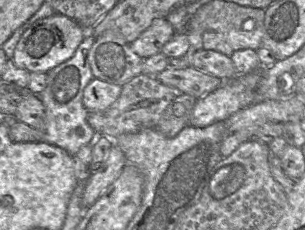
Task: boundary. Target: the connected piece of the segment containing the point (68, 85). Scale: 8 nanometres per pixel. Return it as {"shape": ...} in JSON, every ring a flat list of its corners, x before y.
{"shape":[[86,33,74,55,46,73,46,87,37,95,45,108,44,128,40,130,39,142,60,147,72,156,83,146,92,145,97,138,96,132,87,121,88,110,83,105,84,88,93,79,89,54,94,41,95,38,90,33]]}

